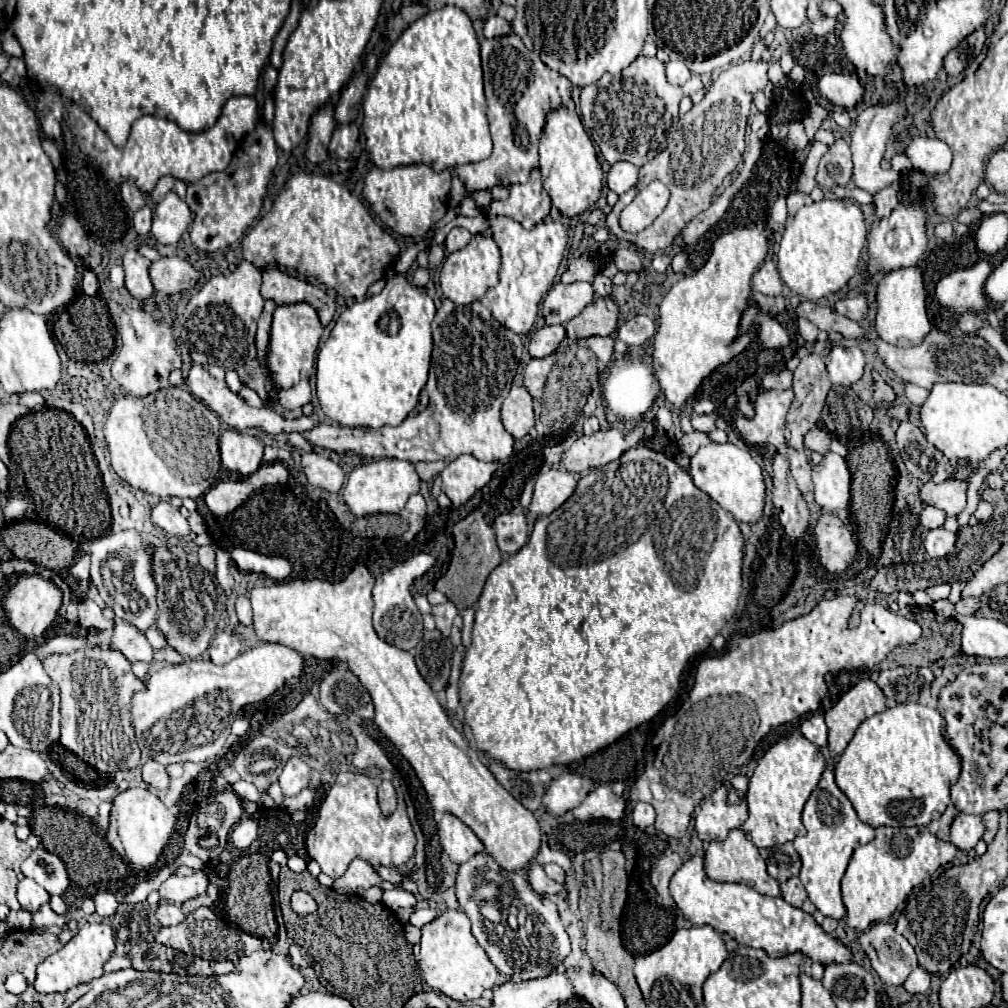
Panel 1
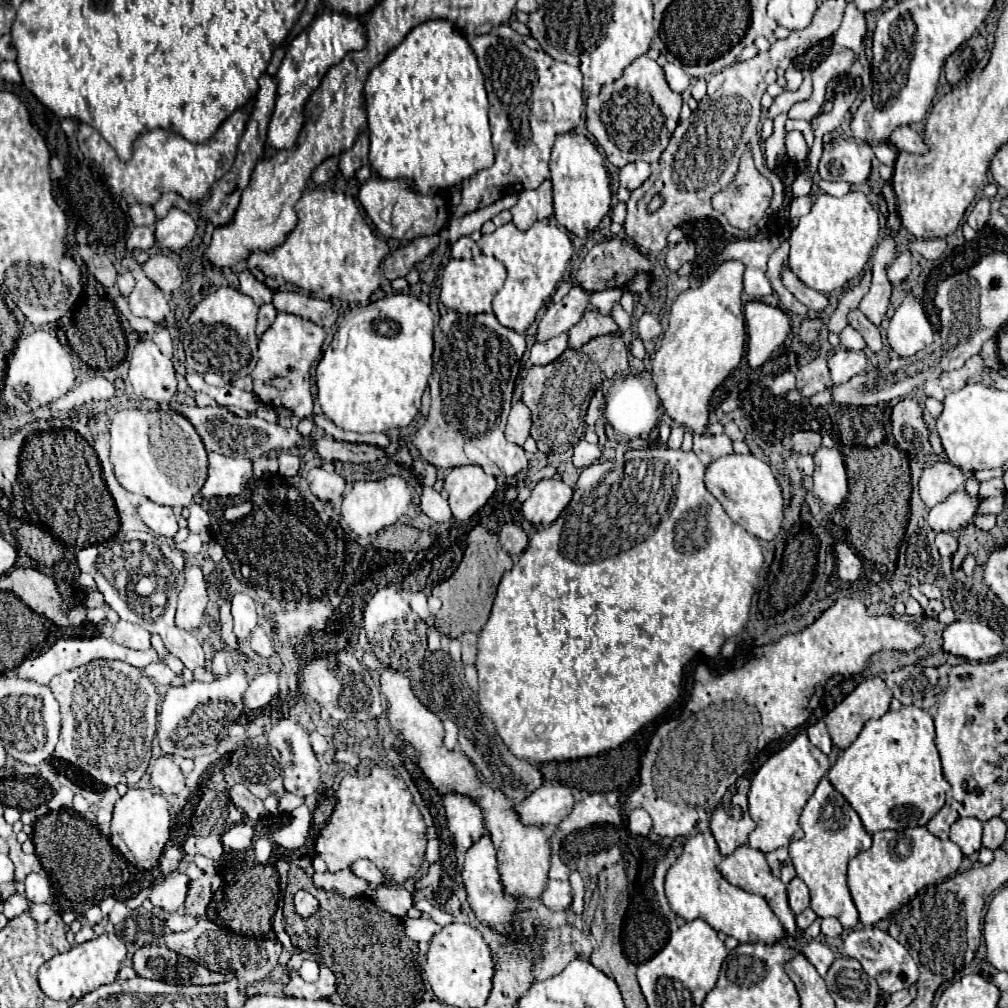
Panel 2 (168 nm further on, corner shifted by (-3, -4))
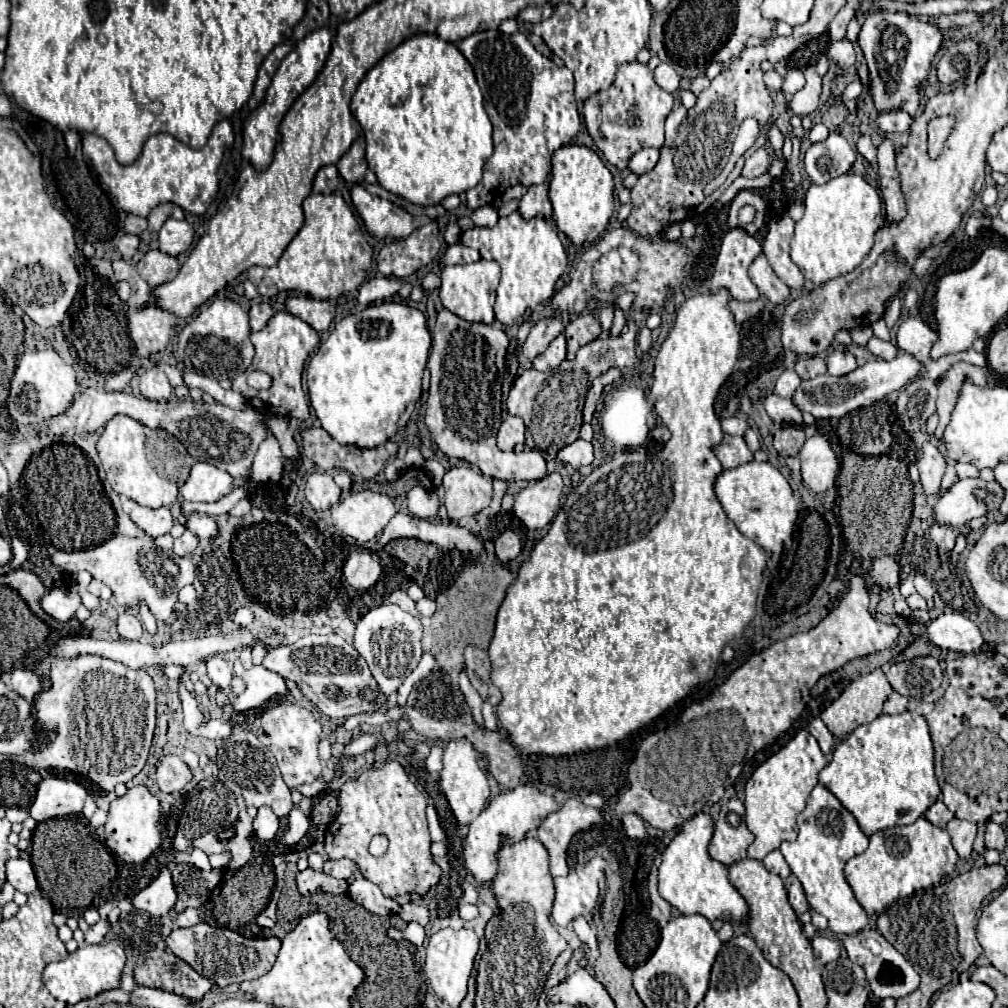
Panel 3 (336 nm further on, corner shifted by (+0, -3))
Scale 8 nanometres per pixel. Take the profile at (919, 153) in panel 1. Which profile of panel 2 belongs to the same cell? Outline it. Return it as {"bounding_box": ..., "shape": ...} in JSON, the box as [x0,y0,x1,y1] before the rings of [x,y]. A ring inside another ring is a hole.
{"bounding_box":[889,126,925,154],"shape":[[[899,126],[893,130],[893,134],[889,136],[889,142],[897,148],[897,150],[909,150],[913,154],[923,154],[925,152],[925,142],[923,138],[911,130],[909,126]]]}

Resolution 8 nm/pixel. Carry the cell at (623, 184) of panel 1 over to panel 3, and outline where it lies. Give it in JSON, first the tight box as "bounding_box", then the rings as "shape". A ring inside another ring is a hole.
{"bounding_box":[628,149,660,177],"shape":[[[642,149],[642,151],[638,151],[628,163],[628,171],[636,173],[638,177],[642,173],[650,173],[650,169],[654,169],[654,165],[658,161],[658,155],[660,155],[658,149]]]}

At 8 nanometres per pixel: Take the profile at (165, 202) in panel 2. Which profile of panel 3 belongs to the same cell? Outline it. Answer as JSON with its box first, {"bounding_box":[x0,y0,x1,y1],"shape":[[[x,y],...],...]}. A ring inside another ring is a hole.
{"bounding_box":[148,203,172,233],"shape":[[[162,203],[158,207],[152,209],[152,213],[148,215],[148,229],[158,233],[158,229],[164,225],[164,221],[172,215],[172,203]]]}

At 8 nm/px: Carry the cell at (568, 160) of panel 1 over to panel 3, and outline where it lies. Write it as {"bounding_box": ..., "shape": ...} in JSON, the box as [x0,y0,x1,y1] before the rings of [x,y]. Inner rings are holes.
{"bounding_box":[550,145,614,243],"shape":[[[562,145],[552,157],[550,201],[556,227],[574,243],[592,243],[614,213],[614,179],[602,159],[584,145]]]}

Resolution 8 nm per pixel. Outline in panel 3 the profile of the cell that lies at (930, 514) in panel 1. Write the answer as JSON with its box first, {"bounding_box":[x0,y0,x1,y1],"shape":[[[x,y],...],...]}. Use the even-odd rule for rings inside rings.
{"bounding_box":[934,479,1004,527],"shape":[[[962,479],[938,497],[934,505],[934,521],[940,525],[962,527],[976,517],[996,511],[1002,497],[1004,489],[996,481]]]}

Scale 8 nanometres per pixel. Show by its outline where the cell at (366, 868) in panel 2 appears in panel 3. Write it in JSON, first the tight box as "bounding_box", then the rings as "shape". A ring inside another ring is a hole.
{"bounding_box":[324,859,358,879],"shape":[[[338,859],[338,861],[326,861],[324,871],[336,879],[352,879],[352,875],[358,871],[358,865],[350,859]]]}

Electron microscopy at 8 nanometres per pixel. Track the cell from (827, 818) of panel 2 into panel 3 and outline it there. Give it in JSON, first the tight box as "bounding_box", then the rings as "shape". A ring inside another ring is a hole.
{"bounding_box":[780,783,868,935],"shape":[[[822,783],[812,789],[806,809],[798,815],[798,829],[798,839],[794,843],[782,843],[780,851],[792,873],[800,879],[812,911],[824,915],[828,927],[838,935],[858,933],[868,923],[868,915],[844,877],[844,865],[850,857],[866,851],[868,837],[858,827],[854,815]]]}

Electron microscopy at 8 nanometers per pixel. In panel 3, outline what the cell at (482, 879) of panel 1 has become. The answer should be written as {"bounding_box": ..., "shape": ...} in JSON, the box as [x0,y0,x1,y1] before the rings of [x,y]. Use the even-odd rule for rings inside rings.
{"bounding_box":[464,785,560,885],"shape":[[[518,785],[516,789],[508,791],[508,793],[500,793],[496,795],[486,809],[478,815],[478,819],[470,825],[468,837],[464,841],[464,863],[466,869],[474,875],[474,879],[480,885],[486,885],[494,879],[496,871],[498,871],[498,859],[496,853],[500,849],[500,843],[504,841],[520,841],[524,839],[524,835],[532,829],[538,829],[540,823],[554,811],[558,811],[560,805],[556,803],[556,799],[548,793],[538,791],[532,785]]]}

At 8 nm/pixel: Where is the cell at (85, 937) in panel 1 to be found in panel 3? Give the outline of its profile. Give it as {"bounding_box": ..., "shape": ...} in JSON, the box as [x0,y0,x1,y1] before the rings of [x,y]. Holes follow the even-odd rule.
{"bounding_box":[42,941,126,1005],"shape":[[[108,941],[100,945],[82,945],[74,953],[70,953],[66,959],[46,965],[42,979],[54,999],[64,1001],[66,1005],[76,1005],[82,999],[98,995],[100,991],[118,987],[124,963],[126,963],[124,949],[116,941]]]}

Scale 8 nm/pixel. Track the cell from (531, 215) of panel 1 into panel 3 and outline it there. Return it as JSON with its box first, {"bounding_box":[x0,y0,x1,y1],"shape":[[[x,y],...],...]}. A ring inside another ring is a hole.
{"bounding_box":[518,181,552,221],"shape":[[[544,181],[542,185],[528,187],[526,195],[520,199],[518,213],[526,221],[536,217],[536,215],[542,215],[542,217],[552,215],[552,205],[550,205],[550,199],[548,199],[548,181]]]}

